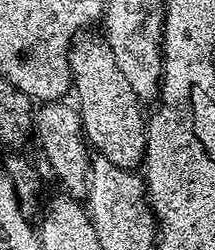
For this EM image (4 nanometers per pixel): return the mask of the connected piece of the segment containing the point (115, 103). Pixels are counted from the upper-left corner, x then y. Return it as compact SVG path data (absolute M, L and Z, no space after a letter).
M104 36L91 38L88 47L74 46L69 53L69 70L88 144L100 156L115 163L115 167L140 170L149 142L147 113L141 110L144 109L143 103L135 95L131 82L124 77L119 62L115 60L115 51L111 51Z

